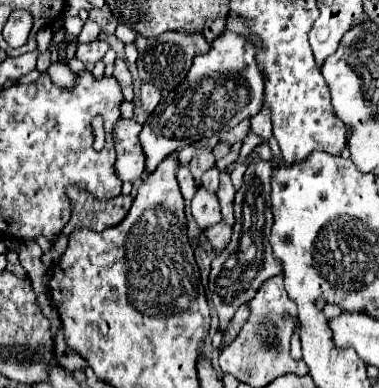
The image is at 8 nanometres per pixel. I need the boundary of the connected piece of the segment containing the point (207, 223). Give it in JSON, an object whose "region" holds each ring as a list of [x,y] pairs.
{"region":[[[200,187],[192,199],[192,215],[200,229],[212,227],[222,221],[220,217],[220,205],[214,193],[208,193],[204,187]]]}

